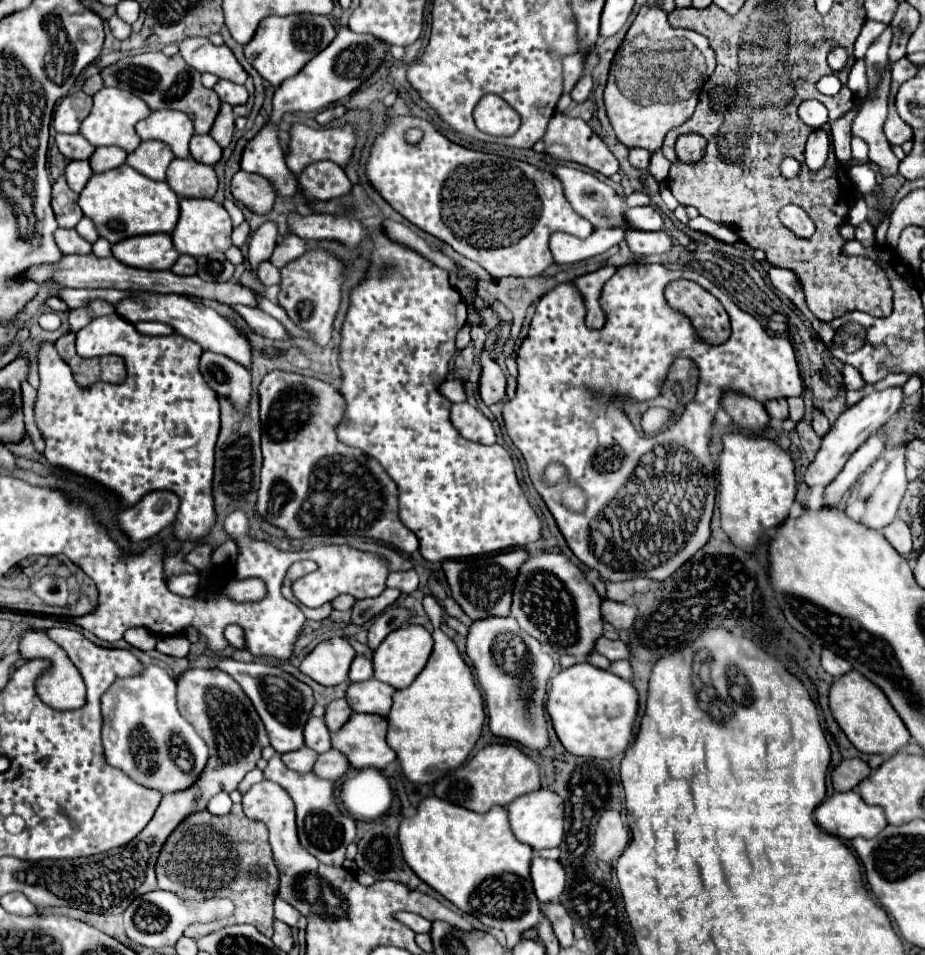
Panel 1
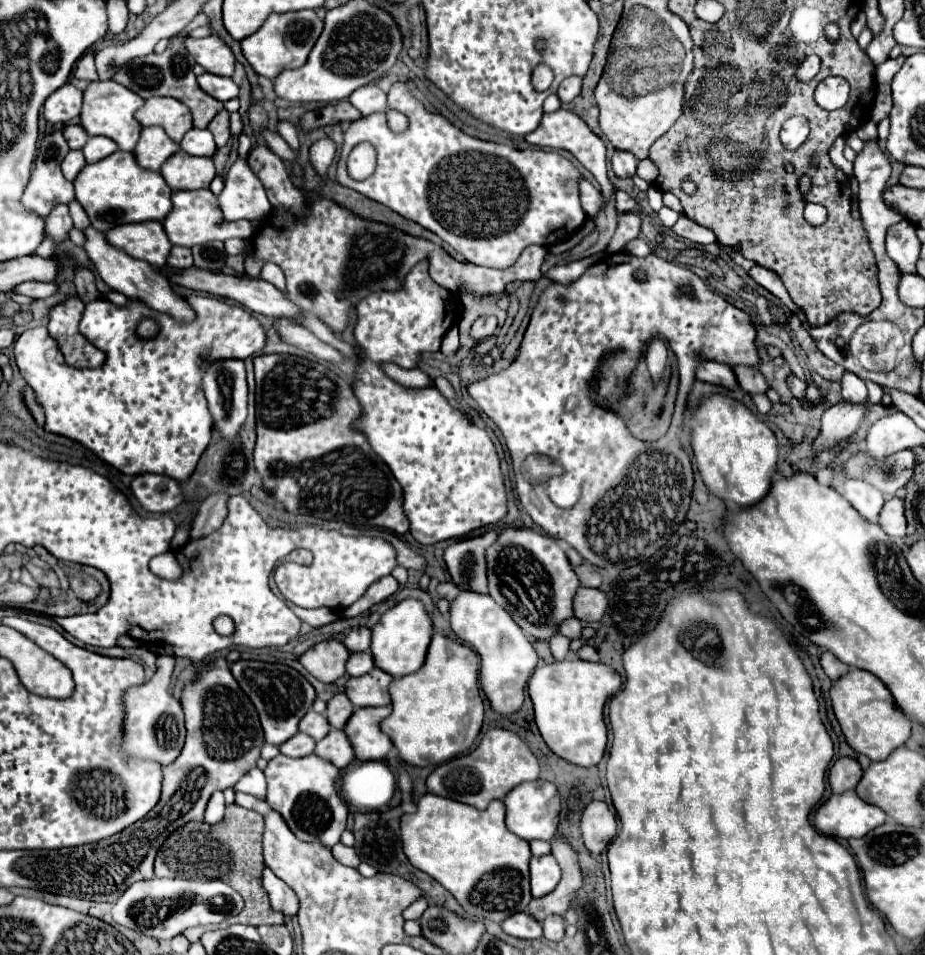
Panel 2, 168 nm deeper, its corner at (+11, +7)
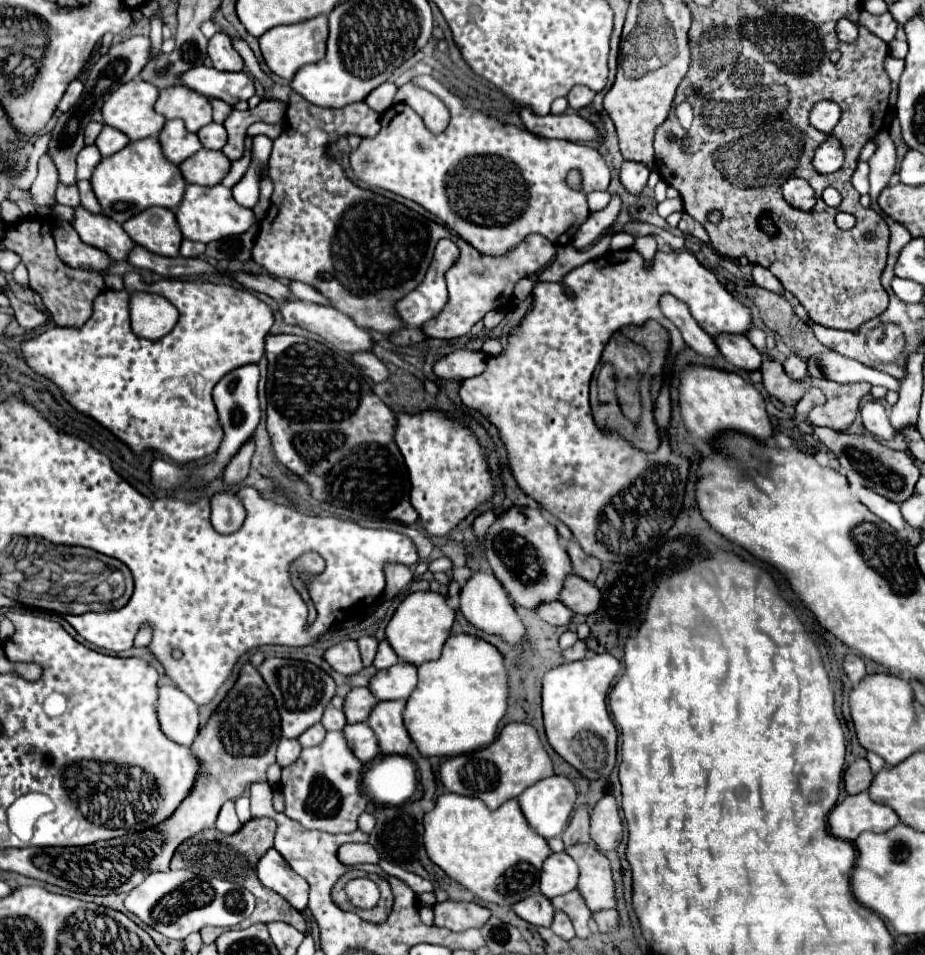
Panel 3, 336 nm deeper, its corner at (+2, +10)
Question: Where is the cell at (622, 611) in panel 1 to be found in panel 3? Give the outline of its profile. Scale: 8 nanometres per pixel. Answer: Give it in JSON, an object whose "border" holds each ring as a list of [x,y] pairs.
{"border":[[[570,574],[570,578],[566,578],[560,594],[560,602],[564,606],[584,616],[592,614],[600,606],[600,598],[600,590],[576,574]]]}

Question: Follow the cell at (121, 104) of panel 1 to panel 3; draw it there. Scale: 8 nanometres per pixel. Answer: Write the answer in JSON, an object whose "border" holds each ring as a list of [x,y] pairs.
{"border":[[[144,80],[126,82],[104,104],[104,108],[102,108],[104,124],[124,132],[130,140],[142,140],[142,138],[148,138],[148,136],[156,136],[162,130],[162,126],[166,124],[166,118],[162,114],[154,112],[156,98],[158,98],[158,88],[154,84],[144,82]]]}

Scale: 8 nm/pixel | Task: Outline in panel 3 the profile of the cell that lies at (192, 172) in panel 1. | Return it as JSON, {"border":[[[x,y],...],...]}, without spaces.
{"border":[[[202,148],[194,156],[184,160],[180,164],[180,170],[182,170],[184,180],[190,184],[216,186],[228,174],[230,164],[232,164],[232,160],[226,158],[226,154]]]}

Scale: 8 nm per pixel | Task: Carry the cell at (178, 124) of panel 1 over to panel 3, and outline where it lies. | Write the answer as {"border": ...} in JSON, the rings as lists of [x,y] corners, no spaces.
{"border":[[[180,84],[162,88],[154,110],[158,114],[166,116],[168,120],[182,118],[186,122],[186,128],[192,132],[198,132],[198,128],[212,122],[210,100],[186,86],[180,86]]]}

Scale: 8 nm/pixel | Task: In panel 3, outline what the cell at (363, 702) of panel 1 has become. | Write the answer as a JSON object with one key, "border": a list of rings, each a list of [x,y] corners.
{"border":[[[398,662],[386,670],[378,670],[368,688],[374,696],[378,696],[378,700],[406,700],[418,684],[416,670],[418,668],[408,662]]]}

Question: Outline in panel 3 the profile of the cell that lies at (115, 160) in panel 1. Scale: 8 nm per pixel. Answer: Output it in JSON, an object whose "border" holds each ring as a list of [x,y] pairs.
{"border":[[[104,126],[100,136],[96,138],[96,146],[102,152],[102,156],[112,156],[118,150],[122,150],[130,140],[126,138],[126,134],[122,134],[120,130],[114,130],[112,126]]]}

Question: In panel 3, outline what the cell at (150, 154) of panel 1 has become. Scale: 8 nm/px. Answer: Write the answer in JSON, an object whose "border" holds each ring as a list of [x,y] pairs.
{"border":[[[168,120],[158,138],[162,144],[164,156],[170,158],[170,162],[174,164],[180,164],[182,160],[190,158],[202,148],[198,136],[188,132],[182,120]]]}

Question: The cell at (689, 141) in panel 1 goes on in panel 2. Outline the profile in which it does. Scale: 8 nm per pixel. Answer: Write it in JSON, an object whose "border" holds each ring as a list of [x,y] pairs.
{"border":[[[645,158],[639,162],[636,169],[636,174],[640,178],[650,183],[653,183],[655,182],[658,176],[658,169],[656,165],[649,158]]]}

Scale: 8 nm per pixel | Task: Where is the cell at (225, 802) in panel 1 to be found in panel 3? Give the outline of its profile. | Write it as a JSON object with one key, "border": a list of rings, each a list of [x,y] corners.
{"border":[[[228,800],[228,802],[222,806],[220,814],[218,814],[216,830],[218,830],[218,832],[222,832],[222,834],[234,834],[234,832],[238,832],[240,828],[242,828],[242,822],[240,822],[240,820],[238,820],[238,816],[236,816],[234,802],[232,802],[232,800]]]}

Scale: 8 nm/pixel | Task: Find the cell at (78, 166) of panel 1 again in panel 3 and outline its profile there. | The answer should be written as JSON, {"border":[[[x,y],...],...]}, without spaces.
{"border":[[[84,146],[78,154],[78,170],[76,170],[76,178],[78,180],[88,180],[96,168],[96,164],[102,160],[100,150],[96,146]]]}

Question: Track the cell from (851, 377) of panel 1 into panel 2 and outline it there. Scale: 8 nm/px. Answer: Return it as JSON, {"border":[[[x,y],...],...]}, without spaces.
{"border":[[[845,371],[841,377],[841,393],[845,401],[865,401],[867,399],[867,387],[863,379],[859,379],[857,375],[849,371]]]}

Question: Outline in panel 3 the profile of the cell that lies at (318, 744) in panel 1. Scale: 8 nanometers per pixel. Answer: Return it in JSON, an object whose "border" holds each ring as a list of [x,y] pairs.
{"border":[[[328,706],[322,716],[322,724],[326,730],[342,730],[346,726],[346,716],[342,710],[336,710],[334,706]]]}

